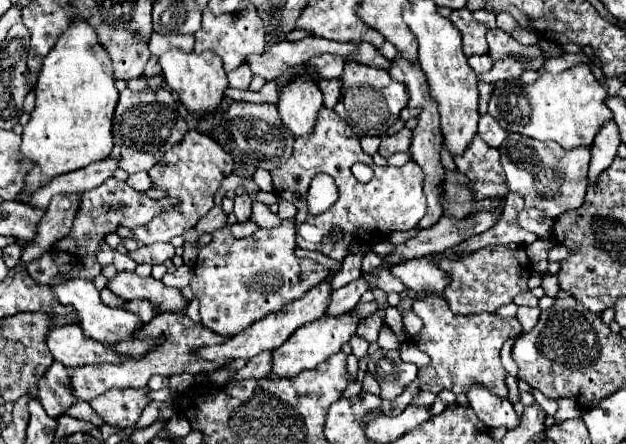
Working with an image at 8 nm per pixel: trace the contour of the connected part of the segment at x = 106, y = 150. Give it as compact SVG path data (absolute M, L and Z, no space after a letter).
M75 21L59 37L53 51L43 59L35 95L37 105L23 129L21 143L21 153L33 161L33 169L27 173L23 187L27 195L35 193L57 175L77 171L111 155L111 125L119 91L115 89L109 55L99 45L93 27Z

